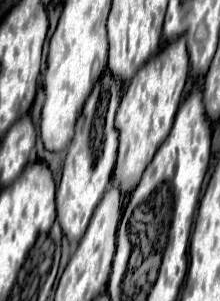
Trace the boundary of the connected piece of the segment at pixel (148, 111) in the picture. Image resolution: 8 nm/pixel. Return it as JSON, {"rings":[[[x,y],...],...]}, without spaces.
{"rings":[[[180,37],[168,43],[162,53],[152,57],[134,75],[128,89],[124,91],[116,113],[116,129],[120,133],[120,145],[118,145],[114,179],[118,181],[120,191],[126,197],[130,197],[130,193],[136,189],[136,185],[142,179],[144,167],[148,167],[152,155],[158,151],[160,143],[168,137],[168,131],[172,129],[176,111],[182,101],[186,77],[188,77],[188,51],[186,51],[186,39]]]}

